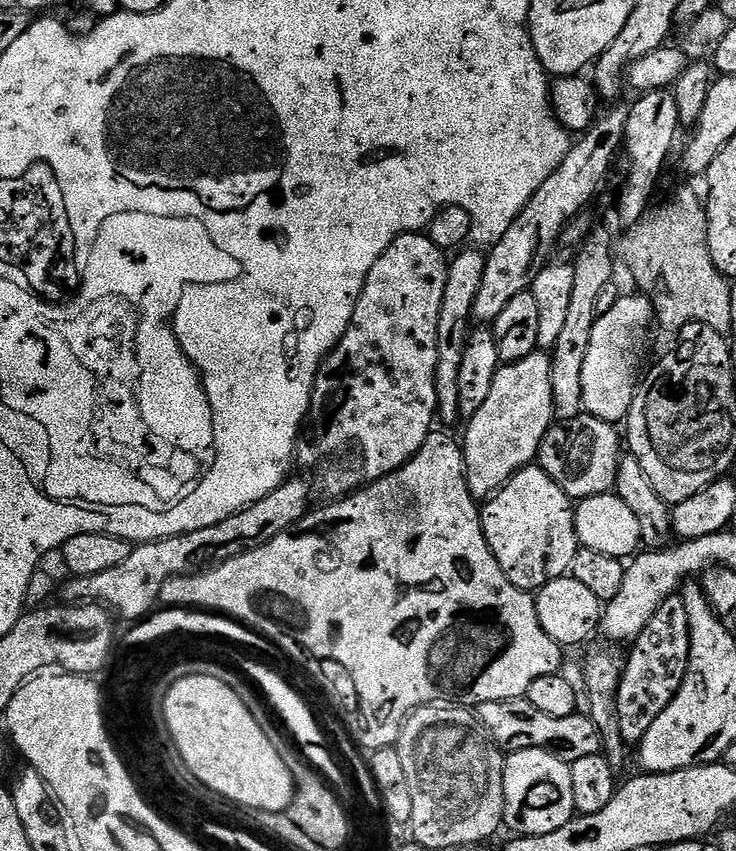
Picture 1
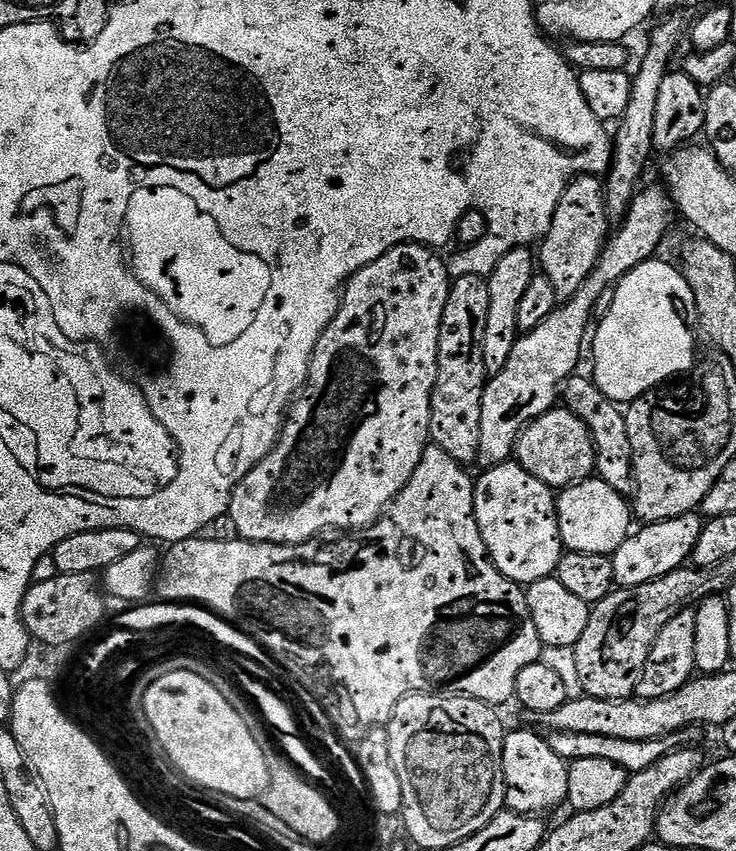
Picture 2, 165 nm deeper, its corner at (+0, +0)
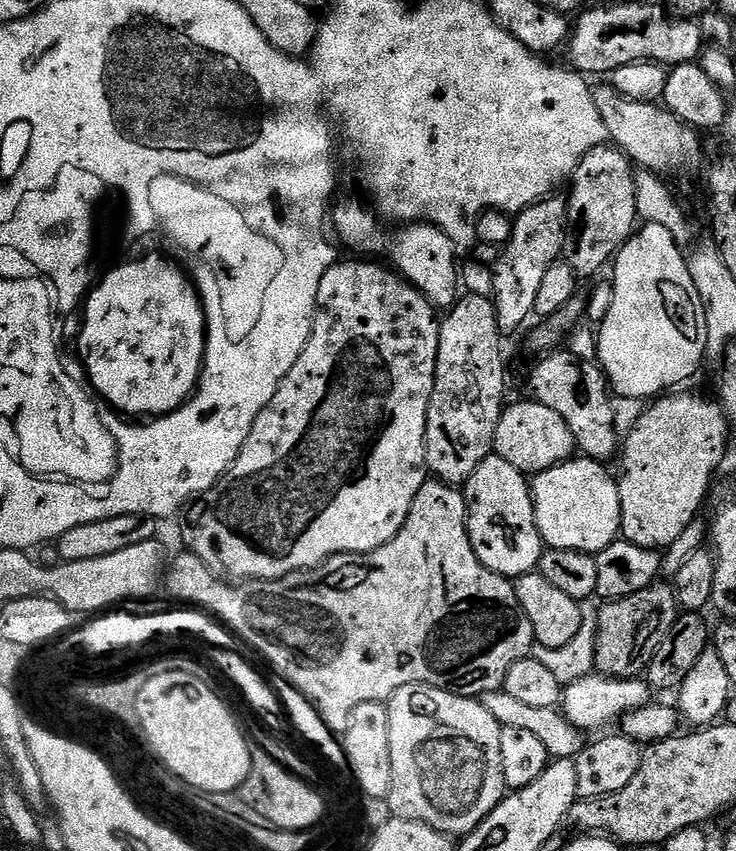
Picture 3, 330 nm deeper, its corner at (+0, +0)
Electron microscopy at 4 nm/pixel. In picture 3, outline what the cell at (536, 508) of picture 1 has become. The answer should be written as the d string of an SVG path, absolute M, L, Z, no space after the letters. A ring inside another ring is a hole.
M493 454L469 474L462 491L468 511L470 546L474 546L482 566L509 578L537 571L546 545L538 530L529 477L510 466L506 458Z

